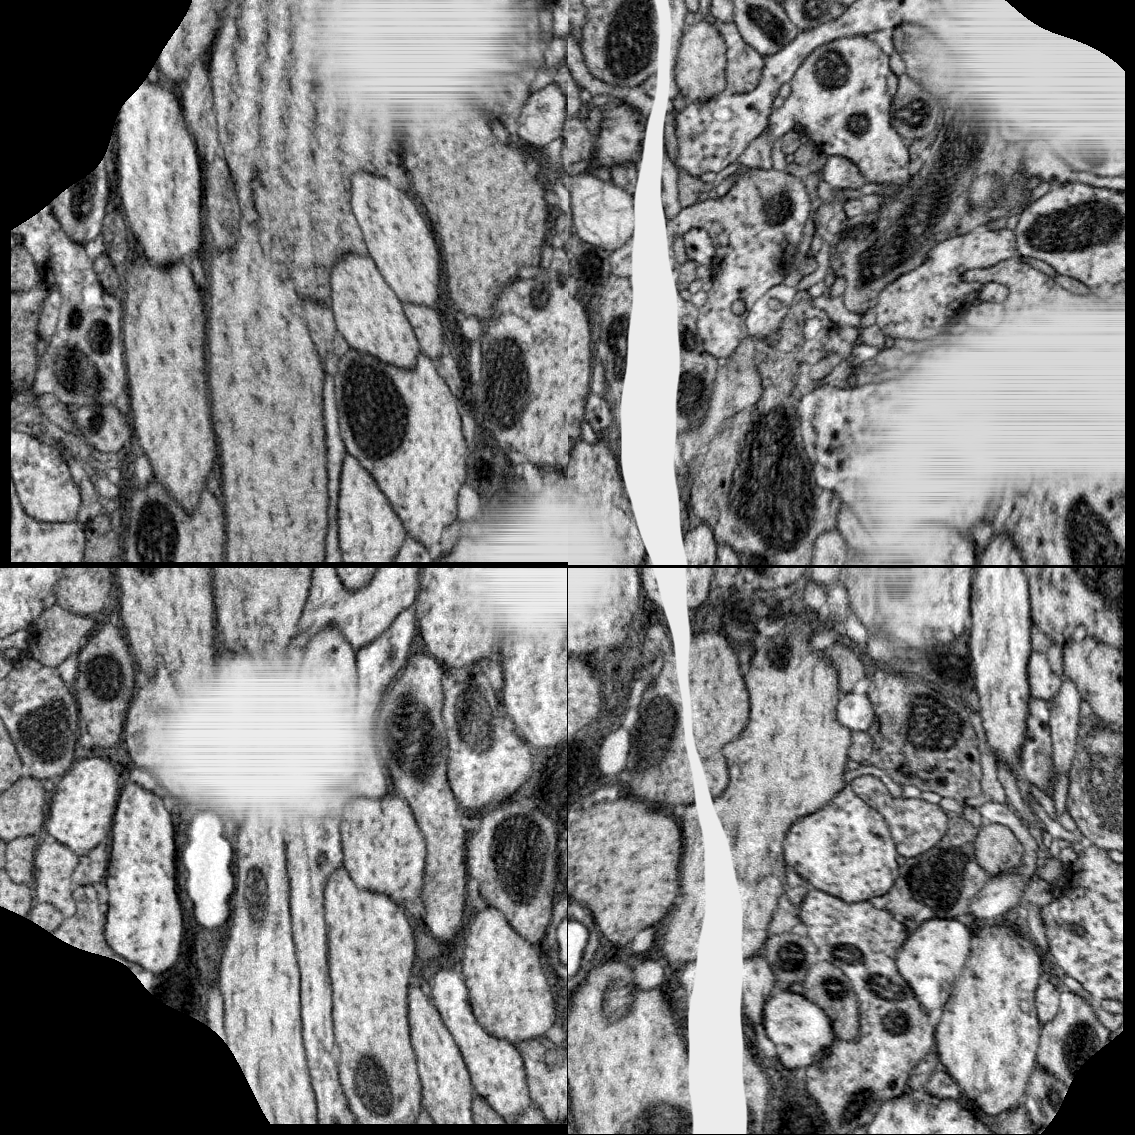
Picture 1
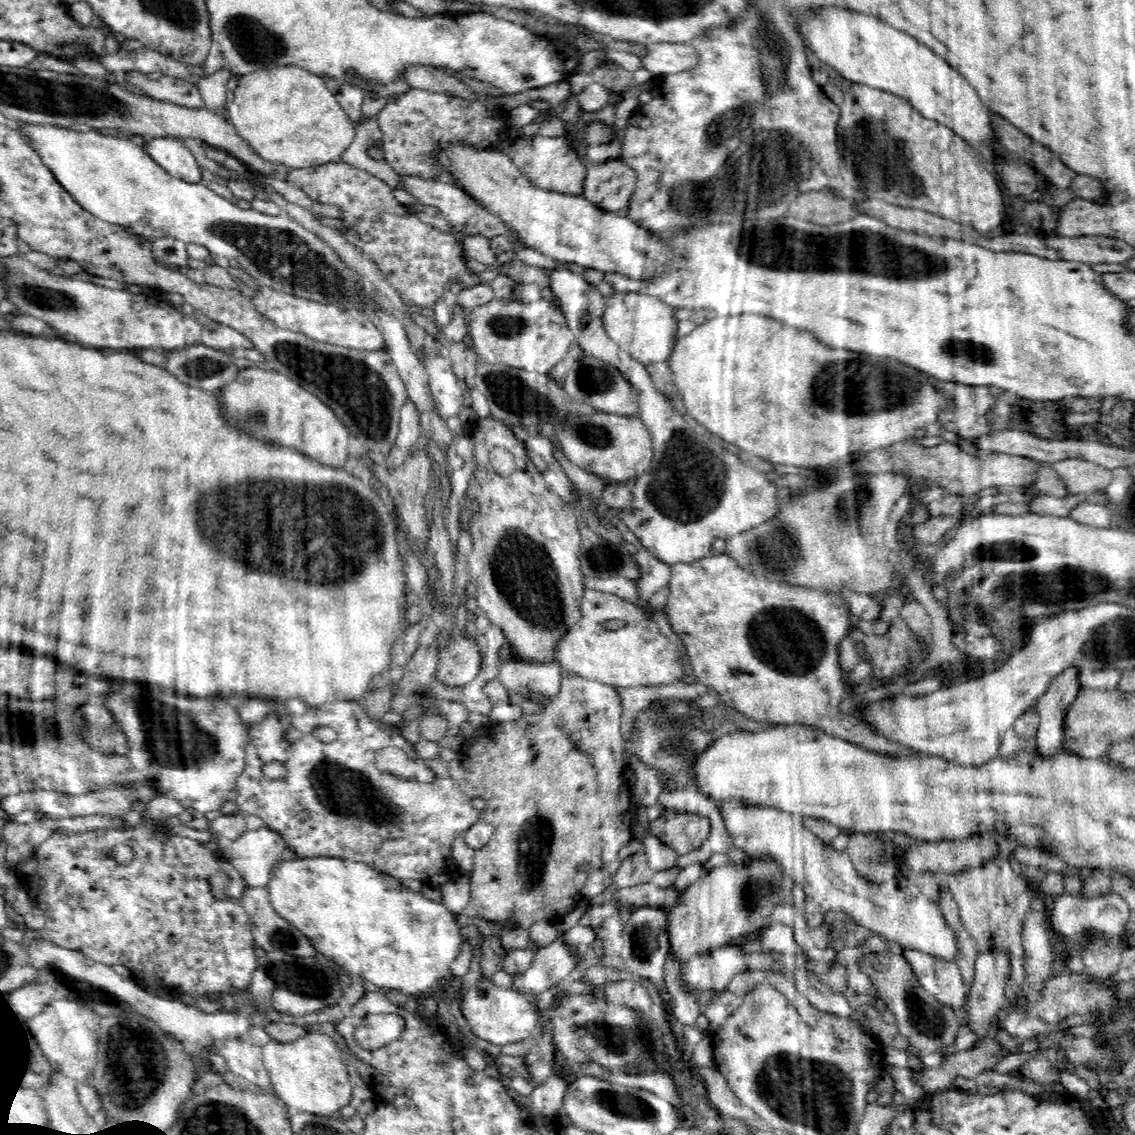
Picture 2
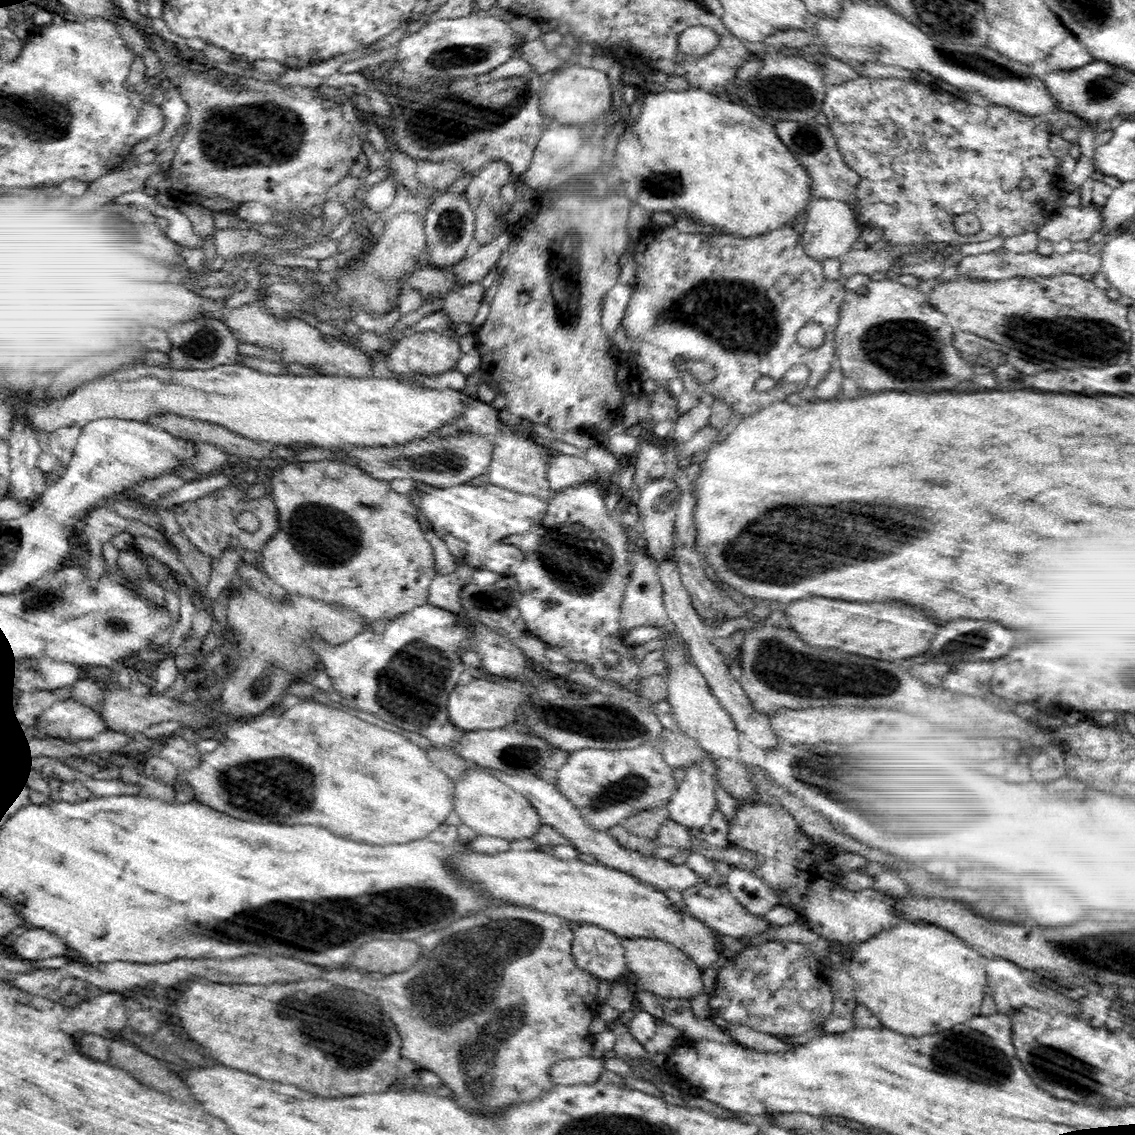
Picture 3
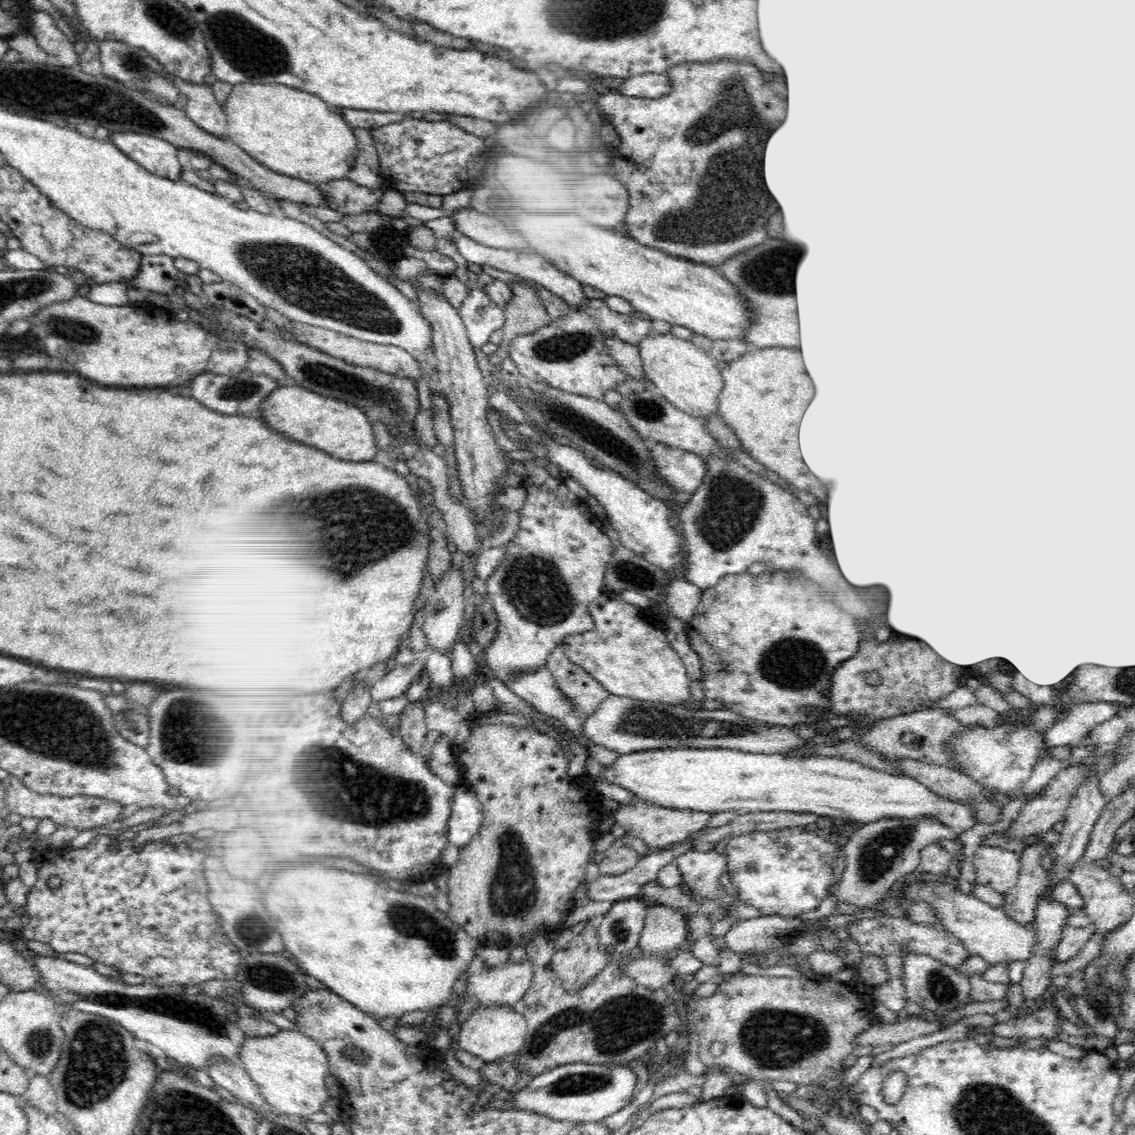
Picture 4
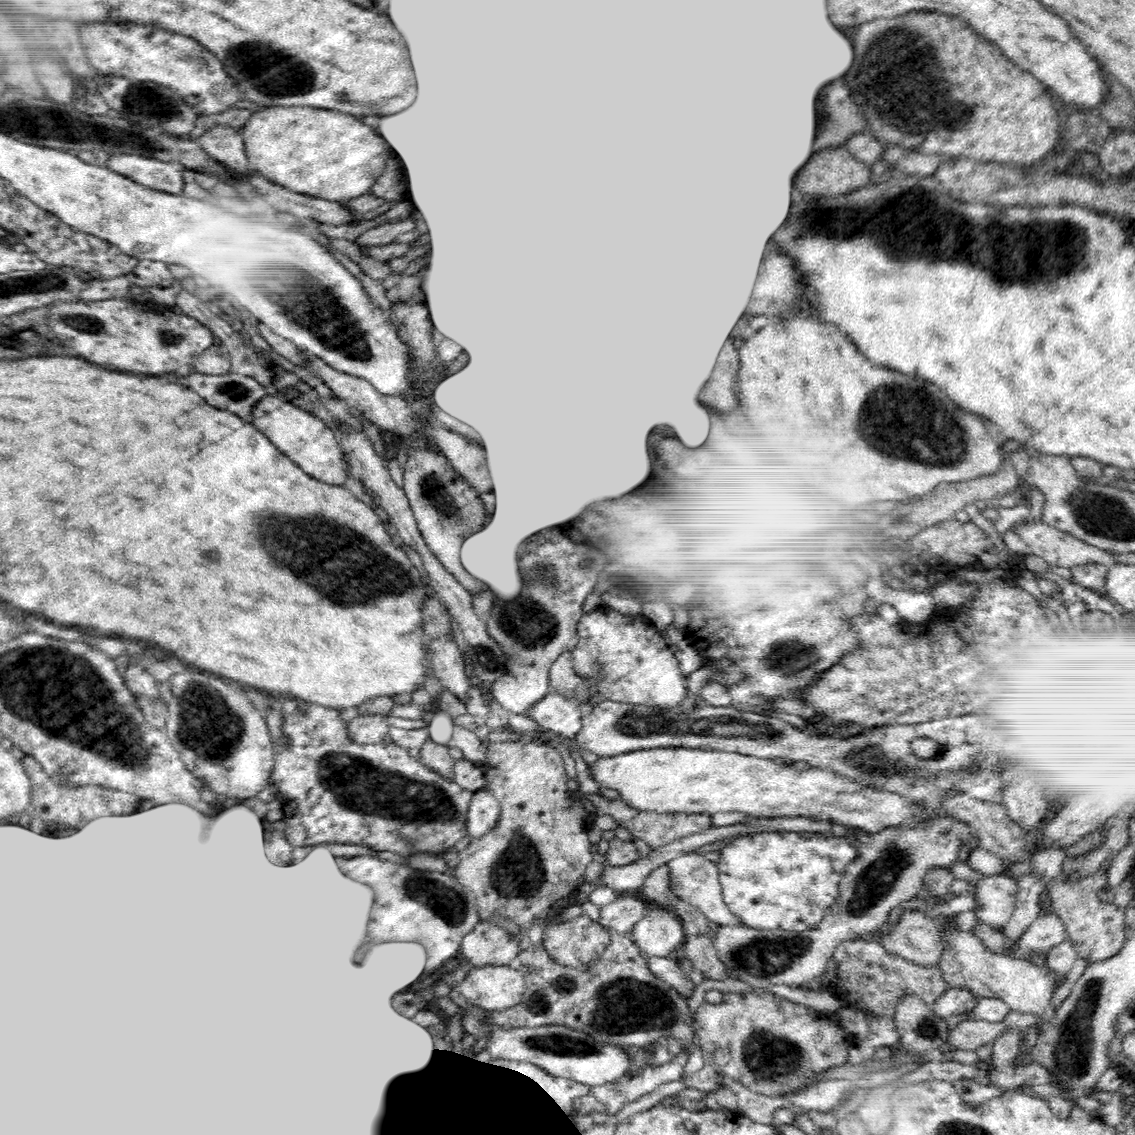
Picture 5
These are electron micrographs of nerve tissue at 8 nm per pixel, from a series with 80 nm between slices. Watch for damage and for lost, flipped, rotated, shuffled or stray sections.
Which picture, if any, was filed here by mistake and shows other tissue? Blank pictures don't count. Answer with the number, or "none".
1

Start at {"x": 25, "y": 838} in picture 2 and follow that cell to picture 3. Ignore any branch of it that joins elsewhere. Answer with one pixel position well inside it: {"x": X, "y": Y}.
{"x": 1079, "y": 226}

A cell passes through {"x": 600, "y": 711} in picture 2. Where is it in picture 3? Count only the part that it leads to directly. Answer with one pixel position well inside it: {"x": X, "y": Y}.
{"x": 542, "y": 327}

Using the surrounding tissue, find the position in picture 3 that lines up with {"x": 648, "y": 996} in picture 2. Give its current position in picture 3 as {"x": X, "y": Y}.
{"x": 435, "y": 175}

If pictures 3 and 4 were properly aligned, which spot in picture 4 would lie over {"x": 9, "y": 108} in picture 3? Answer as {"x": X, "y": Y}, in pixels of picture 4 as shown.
{"x": 1023, "y": 1130}

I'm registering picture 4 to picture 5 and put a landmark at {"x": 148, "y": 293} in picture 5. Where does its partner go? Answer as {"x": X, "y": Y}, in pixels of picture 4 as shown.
{"x": 150, "y": 294}

